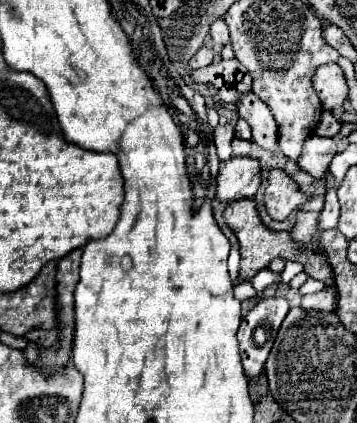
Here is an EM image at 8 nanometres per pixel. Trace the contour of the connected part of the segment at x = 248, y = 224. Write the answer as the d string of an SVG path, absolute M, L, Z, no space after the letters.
M246 199L246 201L236 201L236 203L230 203L224 211L224 219L226 219L226 225L234 231L234 235L238 237L238 243L240 243L240 271L238 271L238 277L240 281L250 281L258 271L266 269L270 265L272 259L281 257L288 259L288 261L295 261L303 263L305 266L305 272L320 281L326 286L334 286L334 274L330 264L326 257L322 255L320 247L318 247L318 241L312 243L312 245L300 245L292 239L290 233L274 233L270 229L266 229L258 217L258 211L256 211L256 203L252 199Z

